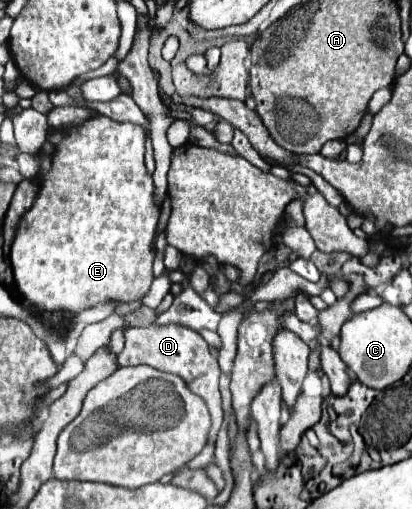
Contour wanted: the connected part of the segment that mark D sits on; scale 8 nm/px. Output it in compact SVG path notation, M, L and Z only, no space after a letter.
M147 326L147 328L129 328L125 332L125 348L119 354L119 366L137 366L147 364L163 372L171 372L181 376L189 390L197 396L201 396L211 412L211 430L209 430L209 442L217 442L219 428L223 424L223 406L221 406L221 392L219 392L219 376L221 368L217 362L217 356L211 352L209 344L191 328L185 326Z

